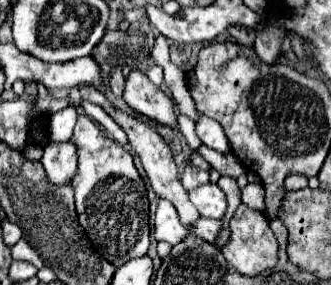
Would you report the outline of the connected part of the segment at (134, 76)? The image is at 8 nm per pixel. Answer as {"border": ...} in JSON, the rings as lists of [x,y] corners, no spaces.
{"border":[[[131,70],[127,82],[123,100],[139,114],[147,116],[149,120],[175,128],[177,116],[175,116],[175,102],[173,98],[161,90],[159,86],[151,84],[151,80],[141,70]]]}

